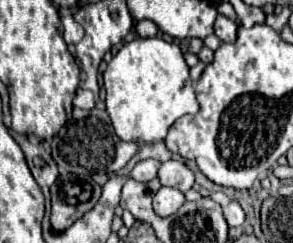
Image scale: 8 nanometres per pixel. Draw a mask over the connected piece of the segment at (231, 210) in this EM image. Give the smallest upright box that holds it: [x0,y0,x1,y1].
[223,201,243,227]

